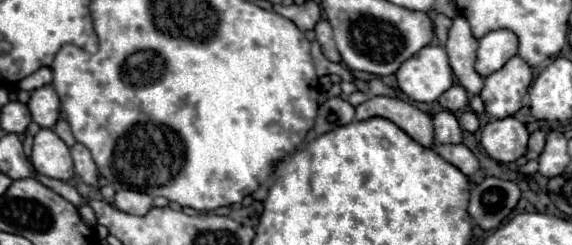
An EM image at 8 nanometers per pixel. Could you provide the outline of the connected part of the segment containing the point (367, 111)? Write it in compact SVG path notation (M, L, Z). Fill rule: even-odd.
M370 97L366 103L356 107L356 119L370 119L370 117L384 117L396 123L402 131L406 131L416 143L424 147L432 147L434 143L434 129L430 115L422 113L418 107L404 99L396 97Z

